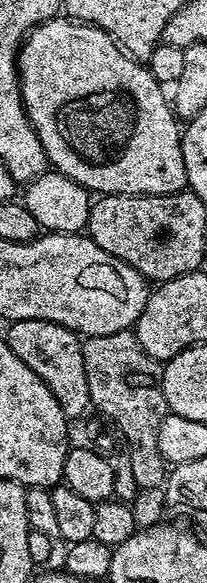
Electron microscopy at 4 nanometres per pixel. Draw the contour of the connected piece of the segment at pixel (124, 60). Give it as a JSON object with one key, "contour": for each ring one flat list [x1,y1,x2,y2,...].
{"contour":[[65,16,50,18,47,22,30,30,19,55,19,73,21,75,21,99,25,101,25,111,29,114,31,124,36,128,39,140,49,157,52,169,69,178,97,196,106,194,180,194,186,189,185,165,181,151,182,127,175,117,175,111,167,97,166,91,151,76,144,61,129,57,105,30,90,26,84,22,70,20]]}

